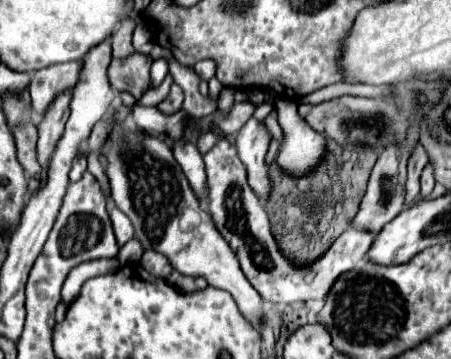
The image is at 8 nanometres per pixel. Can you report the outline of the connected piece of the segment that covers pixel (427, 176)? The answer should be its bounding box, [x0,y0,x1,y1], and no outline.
[421,162,435,196]

